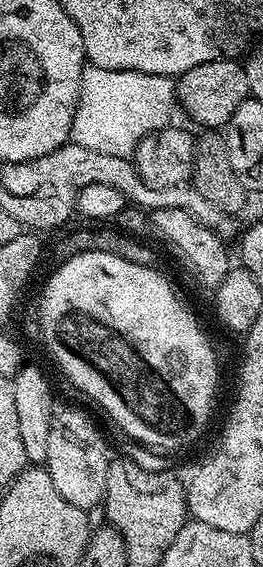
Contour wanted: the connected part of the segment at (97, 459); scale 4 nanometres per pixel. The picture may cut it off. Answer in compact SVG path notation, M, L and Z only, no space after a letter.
M60 410L49 429L49 453L46 468L53 485L69 505L77 505L81 510L90 512L103 501L105 485L109 481L109 465L113 458L107 452L107 443L95 423L79 411Z

